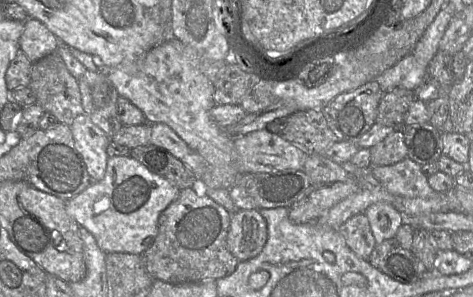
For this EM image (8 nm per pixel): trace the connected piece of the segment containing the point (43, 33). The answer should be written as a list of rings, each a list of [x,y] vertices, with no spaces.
[[[29,17],[19,39],[20,49],[34,63],[56,52],[61,41],[39,20]]]

